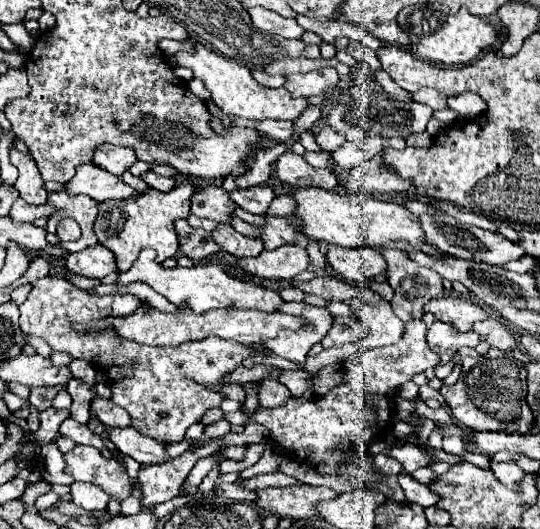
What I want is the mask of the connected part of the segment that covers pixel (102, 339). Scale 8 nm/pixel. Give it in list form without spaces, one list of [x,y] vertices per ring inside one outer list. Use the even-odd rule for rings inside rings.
[[[42,277],[32,283],[28,299],[20,305],[20,329],[28,335],[42,337],[52,351],[66,351],[74,359],[84,359],[104,373],[112,385],[112,401],[124,407],[136,431],[170,445],[184,439],[190,425],[202,419],[204,411],[218,407],[224,397],[210,387],[220,385],[220,377],[234,371],[242,359],[250,357],[250,349],[232,340],[210,336],[196,343],[178,347],[150,347],[114,337],[112,329],[102,333],[76,333],[72,323],[86,319],[88,325],[106,315],[130,315],[142,301],[136,295],[98,295],[74,287],[64,277]]]

